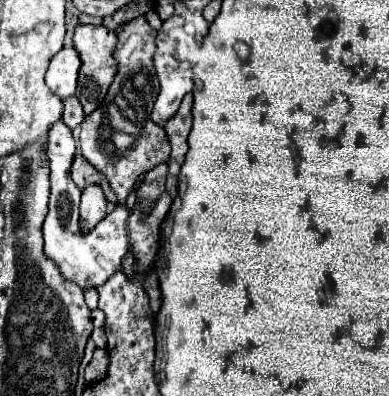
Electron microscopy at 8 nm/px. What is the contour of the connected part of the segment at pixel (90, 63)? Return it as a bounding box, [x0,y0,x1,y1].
[73,24,117,114]

